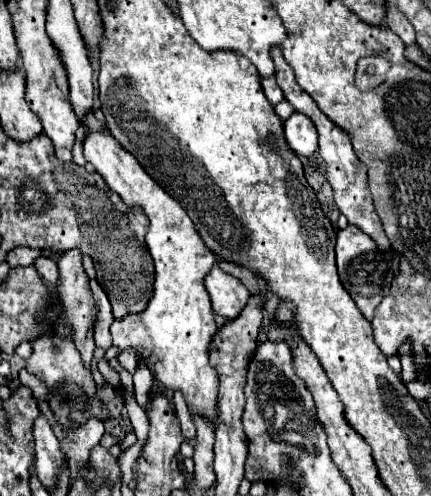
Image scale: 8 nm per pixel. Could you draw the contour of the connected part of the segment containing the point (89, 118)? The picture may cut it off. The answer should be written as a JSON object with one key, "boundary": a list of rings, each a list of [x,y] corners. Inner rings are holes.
{"boundary":[[[93,111],[88,112],[84,118],[82,118],[83,124],[90,132],[104,132],[106,130],[105,121],[100,122],[94,117]]]}

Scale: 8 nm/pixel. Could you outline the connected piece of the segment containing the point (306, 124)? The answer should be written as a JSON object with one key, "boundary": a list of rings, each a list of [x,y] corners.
{"boundary":[[[294,112],[284,122],[284,134],[288,140],[288,146],[304,158],[310,158],[318,150],[318,134],[312,124],[312,120],[300,112]]]}

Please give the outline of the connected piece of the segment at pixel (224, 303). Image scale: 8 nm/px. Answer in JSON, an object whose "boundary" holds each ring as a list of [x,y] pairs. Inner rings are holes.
{"boundary":[[[214,266],[210,270],[204,284],[212,298],[214,312],[228,320],[236,318],[250,298],[250,292],[246,290],[246,286],[240,280],[236,280],[234,276],[222,272],[218,266]]]}

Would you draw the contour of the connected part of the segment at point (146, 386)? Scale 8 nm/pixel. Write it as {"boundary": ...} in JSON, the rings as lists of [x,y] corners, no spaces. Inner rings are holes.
{"boundary":[[[140,360],[136,366],[136,372],[134,372],[134,396],[140,406],[144,406],[148,402],[148,394],[152,390],[152,384],[154,384],[152,370],[148,368],[146,362]]]}

